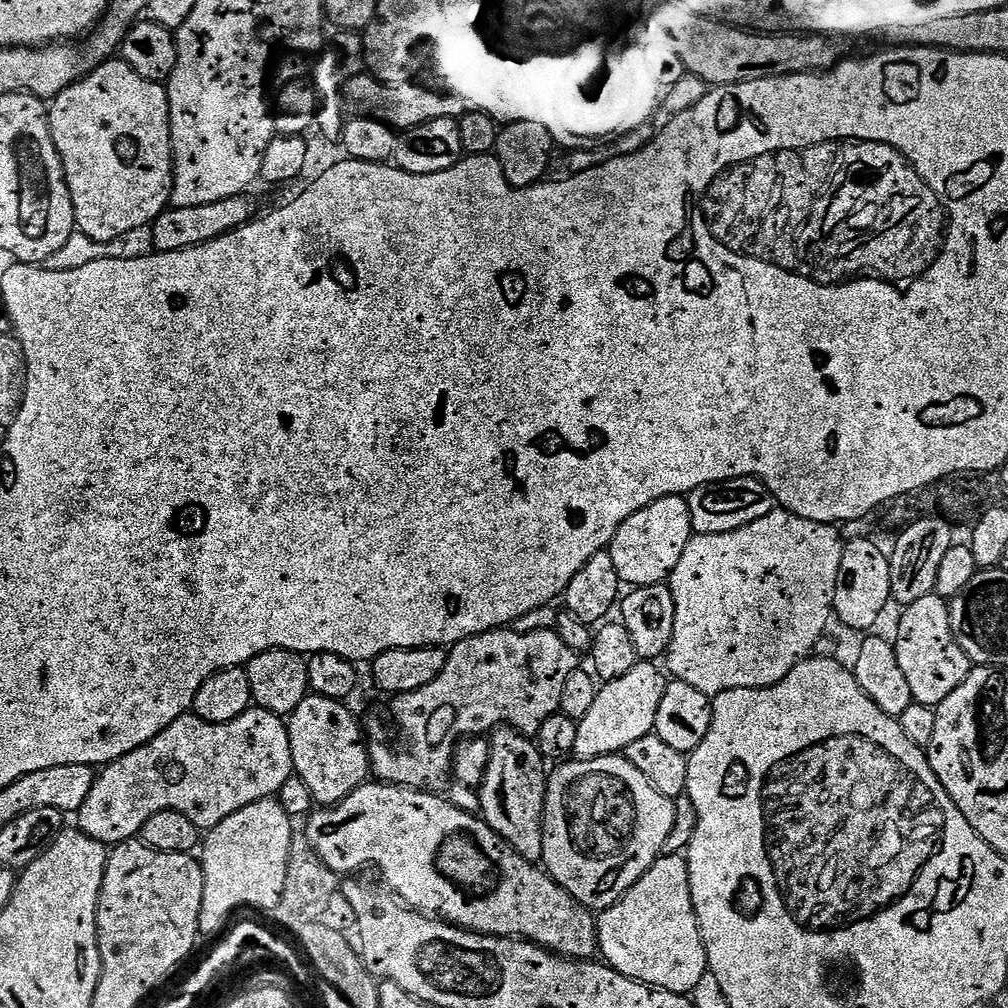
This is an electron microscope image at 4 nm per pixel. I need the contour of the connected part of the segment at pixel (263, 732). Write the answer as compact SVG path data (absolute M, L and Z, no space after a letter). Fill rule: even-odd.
M255 706L249 708L248 711L242 713L238 718L234 718L225 724L211 724L205 720L200 720L195 714L185 714L180 716L170 726L166 726L166 730L162 730L162 734L158 734L150 742L146 742L146 746L138 746L138 750L118 758L113 764L103 765L97 771L94 787L91 788L86 802L82 802L80 807L78 813L80 824L78 824L78 828L79 831L86 833L87 836L100 840L105 846L115 846L124 844L128 840L137 839L140 831L146 826L146 822L150 822L150 818L154 818L154 814L158 814L162 810L174 810L175 812L186 814L186 818L190 818L190 822L194 822L197 828L211 830L217 828L226 818L230 818L230 814L238 814L238 810L242 810L259 800L275 797L282 790L282 782L286 782L286 778L290 778L293 774L288 726L281 717L275 716L272 712L267 712L264 708Z

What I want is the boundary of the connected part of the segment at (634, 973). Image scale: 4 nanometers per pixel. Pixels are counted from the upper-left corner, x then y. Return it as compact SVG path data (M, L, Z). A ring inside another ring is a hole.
M661 854L614 906L599 913L596 937L603 963L614 971L652 988L692 993L709 970L690 890L687 859L680 854Z

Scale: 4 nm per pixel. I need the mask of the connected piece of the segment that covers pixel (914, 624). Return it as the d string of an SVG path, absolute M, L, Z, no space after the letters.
M933 594L918 598L901 612L900 629L894 635L898 666L906 674L913 701L935 708L962 686L974 665L952 632L952 609L945 597Z

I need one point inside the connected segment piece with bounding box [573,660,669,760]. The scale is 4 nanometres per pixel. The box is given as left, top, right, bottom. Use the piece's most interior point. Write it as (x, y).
(626, 709)

